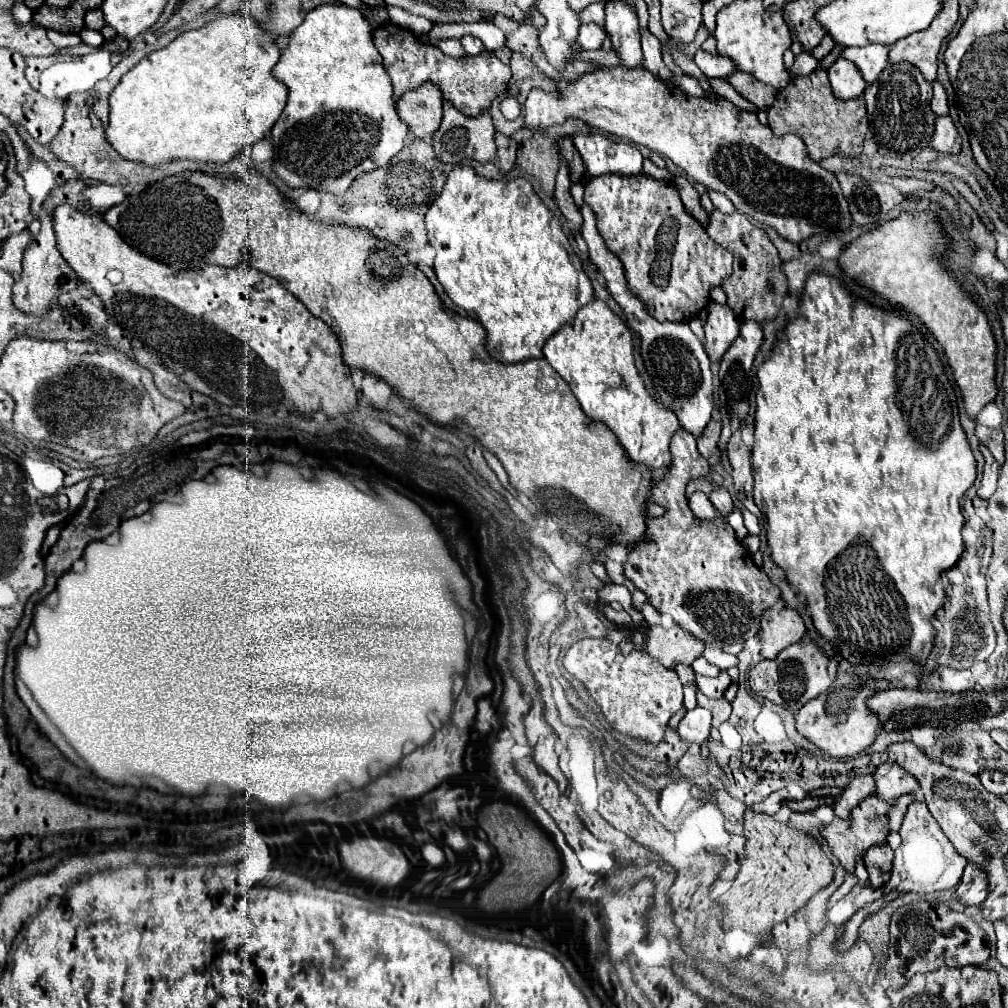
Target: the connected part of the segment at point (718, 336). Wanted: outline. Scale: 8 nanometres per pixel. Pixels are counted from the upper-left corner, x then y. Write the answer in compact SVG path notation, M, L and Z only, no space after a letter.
M710 302L708 304L708 320L704 324L706 332L706 352L710 362L720 362L724 352L730 348L736 332L740 330L740 322L736 320L734 312L728 306L720 306Z

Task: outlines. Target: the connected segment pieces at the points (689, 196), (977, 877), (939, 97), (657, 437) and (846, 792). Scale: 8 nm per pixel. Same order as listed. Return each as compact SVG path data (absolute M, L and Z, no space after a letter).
M678 178L676 180L676 188L680 192L680 198L686 206L686 210L700 222L702 228L708 226L708 214L702 210L702 204L700 204L700 194L694 190L694 186L686 180L686 178Z
M968 864L964 870L964 876L962 876L962 880L954 892L956 900L964 906L976 906L976 904L984 902L986 894L988 894L986 874L980 872L976 866Z
M932 82L934 88L934 98L932 98L932 112L940 118L944 114L948 114L948 102L946 102L946 92L938 82Z
M592 300L590 304L586 304L584 308L578 310L576 320L568 326L564 326L560 332L556 332L542 348L544 358L550 362L550 366L568 382L570 390L574 392L576 400L580 402L580 408L584 410L584 414L592 420L592 422L600 422L606 428L610 428L620 446L626 450L628 458L632 464L636 466L646 466L650 470L658 470L658 468L666 468L670 464L670 440L674 436L674 432L680 428L678 418L674 416L674 412L666 410L664 406L660 406L644 388L644 382L634 366L634 356L632 356L632 332L630 328L616 316L612 314L612 310L600 302L600 300Z
M856 776L844 790L842 790L842 794L836 798L836 802L834 802L834 812L838 810L838 816L840 818L848 818L848 814L850 814L850 808L854 808L858 802L862 802L866 796L868 796L868 792L866 790L870 790L870 794L874 792L874 778L872 776Z

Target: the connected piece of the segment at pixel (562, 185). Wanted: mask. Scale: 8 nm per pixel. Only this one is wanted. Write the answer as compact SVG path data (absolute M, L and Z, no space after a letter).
M560 162L560 170L556 176L556 190L554 190L554 198L556 204L560 208L560 212L564 214L564 218L572 224L572 230L576 234L580 234L582 228L582 216L580 216L580 208L574 204L572 194L570 194L570 178L568 178L568 168L564 162Z

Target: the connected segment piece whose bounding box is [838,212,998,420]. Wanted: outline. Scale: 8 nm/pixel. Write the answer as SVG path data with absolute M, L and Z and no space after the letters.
M902 212L900 218L854 240L840 254L838 266L848 278L884 298L892 308L920 318L926 330L944 348L948 366L962 392L966 414L974 420L998 392L994 382L996 342L986 314L970 300L960 284L950 278L938 260L938 256L946 250L946 242L948 240L932 212Z

